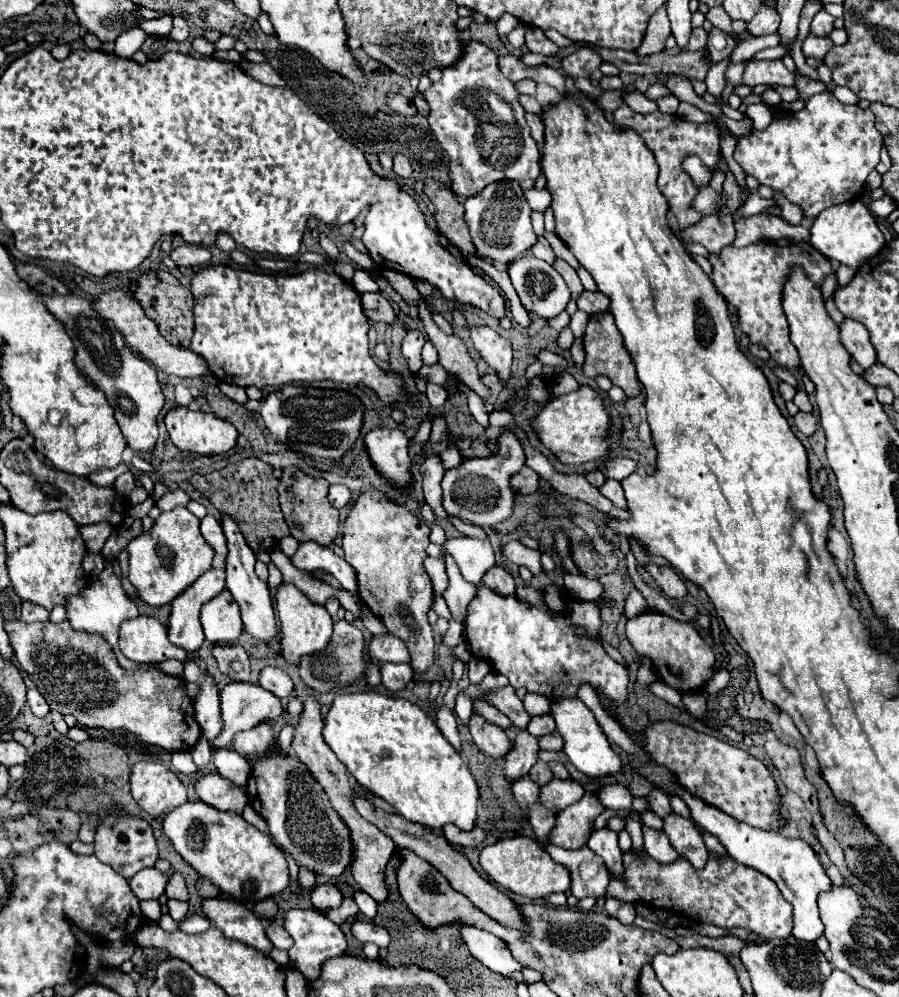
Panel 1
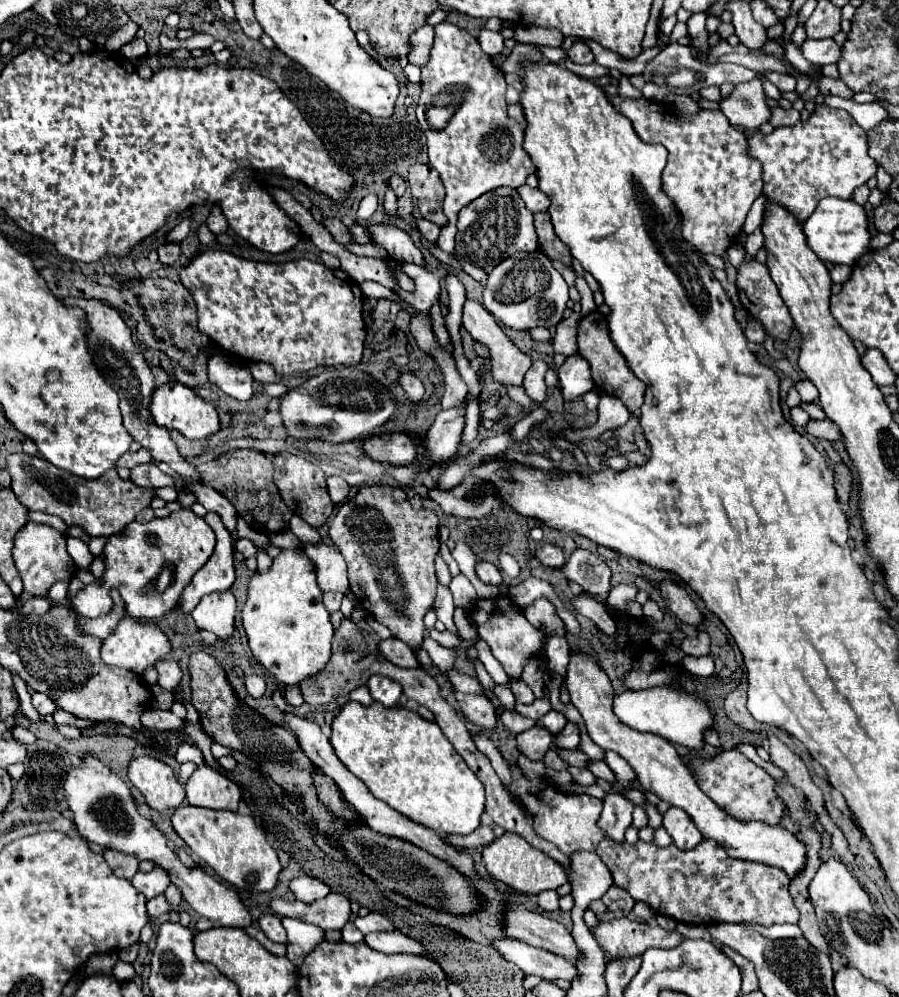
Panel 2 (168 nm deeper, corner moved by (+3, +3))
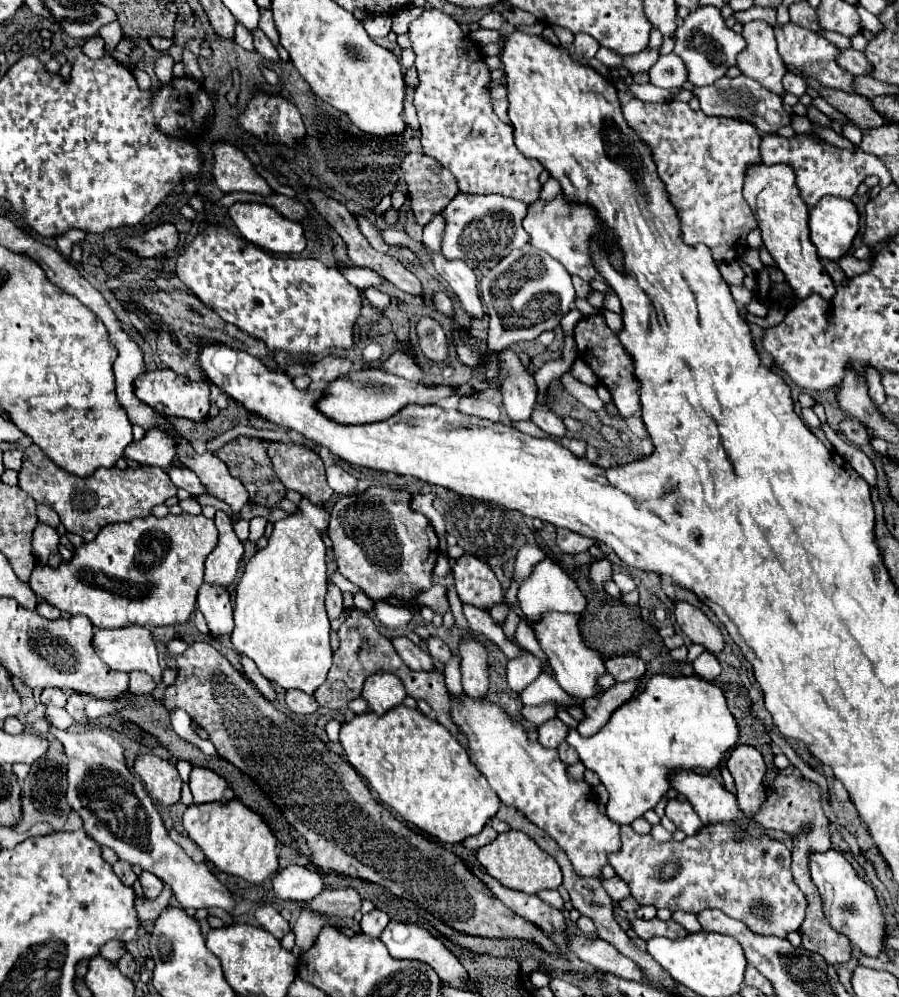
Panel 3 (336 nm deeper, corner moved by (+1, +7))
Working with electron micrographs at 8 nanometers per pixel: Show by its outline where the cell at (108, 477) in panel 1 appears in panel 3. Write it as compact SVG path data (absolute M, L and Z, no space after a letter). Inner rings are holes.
M152 427L140 441L132 441L126 447L124 457L134 459L140 465L158 465L166 469L176 457L176 439L162 427Z

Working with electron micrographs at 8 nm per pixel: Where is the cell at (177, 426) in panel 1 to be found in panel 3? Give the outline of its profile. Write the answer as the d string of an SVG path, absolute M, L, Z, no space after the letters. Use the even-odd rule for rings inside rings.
M154 369L134 379L136 397L150 405L154 411L166 417L186 417L192 421L204 421L210 409L210 387L206 381L192 381L186 375L178 375L172 369Z

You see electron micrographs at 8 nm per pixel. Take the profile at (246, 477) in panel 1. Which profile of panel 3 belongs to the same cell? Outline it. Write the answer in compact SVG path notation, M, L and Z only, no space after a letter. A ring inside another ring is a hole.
M238 437L230 443L226 443L222 449L216 451L218 459L222 459L230 471L230 475L238 477L242 481L242 485L246 487L246 491L250 493L250 503L256 505L266 505L266 507L276 507L280 499L284 499L284 491L286 487L278 481L270 457L266 453L266 447L260 439L250 439L250 437Z

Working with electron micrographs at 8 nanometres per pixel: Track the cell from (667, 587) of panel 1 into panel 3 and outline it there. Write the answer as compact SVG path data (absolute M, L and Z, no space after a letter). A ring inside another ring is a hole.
M676 603L676 621L682 629L682 633L692 641L702 645L708 653L718 655L724 649L724 637L720 633L720 629L694 605L690 603Z

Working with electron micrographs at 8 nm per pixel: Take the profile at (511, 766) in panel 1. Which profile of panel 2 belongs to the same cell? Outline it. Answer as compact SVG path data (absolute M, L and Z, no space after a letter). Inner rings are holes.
M532 727L528 731L522 731L516 735L518 749L532 761L540 761L544 753L552 745L552 733L546 731L544 727Z

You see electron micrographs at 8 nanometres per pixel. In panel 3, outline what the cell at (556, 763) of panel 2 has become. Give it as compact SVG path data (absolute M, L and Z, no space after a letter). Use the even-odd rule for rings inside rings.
M566 741L558 747L558 753L560 753L560 759L562 759L566 765L574 765L574 763L578 763L578 761L580 761L578 753L576 753L570 745L566 745Z

